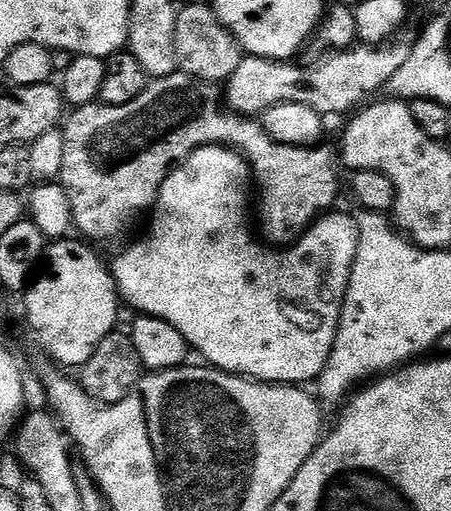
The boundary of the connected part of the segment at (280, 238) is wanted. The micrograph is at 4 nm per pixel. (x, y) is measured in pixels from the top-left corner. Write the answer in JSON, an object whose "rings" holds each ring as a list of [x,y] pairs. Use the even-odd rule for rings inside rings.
{"rings":[[[180,71],[167,75],[166,77],[158,77],[150,80],[149,86],[143,91],[143,95],[139,95],[139,99],[133,100],[132,103],[123,103],[123,107],[94,103],[92,105],[82,105],[74,108],[72,112],[68,114],[67,120],[64,122],[63,132],[65,135],[65,142],[63,143],[63,171],[61,172],[59,183],[67,191],[67,199],[71,199],[71,211],[73,212],[73,223],[76,232],[80,234],[82,238],[88,239],[93,243],[98,243],[97,241],[113,241],[116,237],[123,236],[124,233],[136,223],[137,216],[139,216],[140,213],[148,214],[153,206],[157,204],[157,196],[169,172],[176,169],[182,161],[187,160],[192,153],[208,145],[223,145],[231,149],[236,149],[237,152],[242,154],[245,160],[249,162],[249,168],[252,176],[255,178],[256,184],[257,181],[261,184],[261,229],[270,237],[266,238],[277,247],[288,247],[292,245],[293,242],[298,241],[299,238],[304,235],[306,229],[308,229],[318,217],[330,212],[330,210],[336,206],[333,204],[336,203],[337,192],[341,189],[341,177],[337,174],[339,157],[334,150],[332,153],[331,150],[324,149],[324,144],[321,143],[316,145],[288,145],[287,143],[278,143],[275,139],[271,139],[271,135],[267,135],[265,126],[261,124],[260,120],[252,117],[242,117],[241,114],[233,112],[233,110],[226,105],[223,89],[220,84],[212,81],[200,81]]]}

